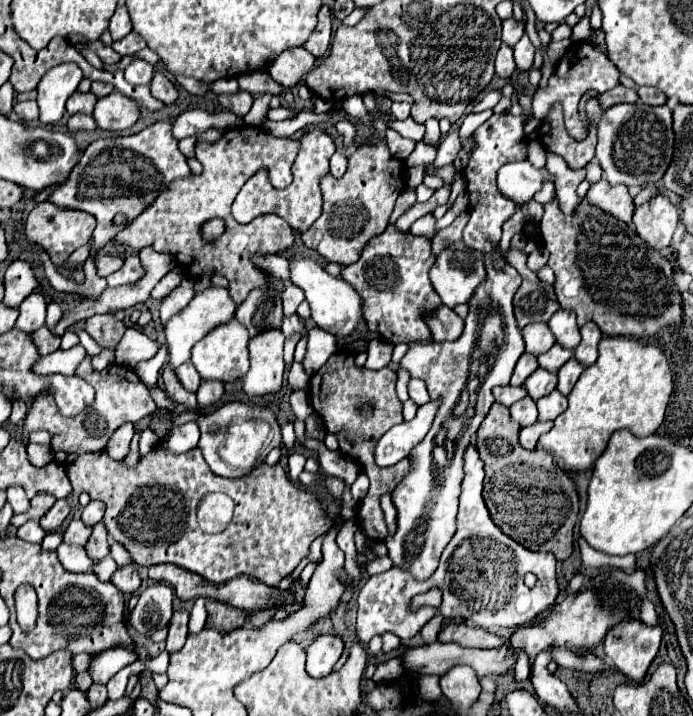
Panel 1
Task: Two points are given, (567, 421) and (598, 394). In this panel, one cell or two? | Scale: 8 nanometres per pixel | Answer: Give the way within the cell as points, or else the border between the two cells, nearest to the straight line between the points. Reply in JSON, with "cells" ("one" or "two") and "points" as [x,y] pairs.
{"cells":"one","points":[[580,405]]}

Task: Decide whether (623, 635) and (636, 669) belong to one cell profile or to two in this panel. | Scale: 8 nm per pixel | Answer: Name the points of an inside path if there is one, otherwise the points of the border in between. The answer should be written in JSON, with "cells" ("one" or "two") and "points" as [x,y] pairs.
{"cells":"one","points":[[631,653]]}

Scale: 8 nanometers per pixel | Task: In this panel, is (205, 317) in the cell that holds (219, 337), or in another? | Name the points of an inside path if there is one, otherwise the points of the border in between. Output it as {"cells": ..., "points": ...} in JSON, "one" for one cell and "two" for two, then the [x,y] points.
{"cells":"two","points":[[191,359],[192,348],[204,336],[207,336],[220,324],[225,324],[232,320],[232,318],[235,318]]}

